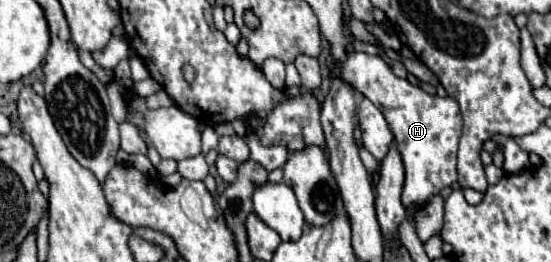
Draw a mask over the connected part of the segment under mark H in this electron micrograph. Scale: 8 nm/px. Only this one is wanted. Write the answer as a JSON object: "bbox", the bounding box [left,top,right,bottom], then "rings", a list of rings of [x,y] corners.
{"bbox":[330,52,462,214],"rings":[[[348,52],[340,62],[332,60],[330,76],[350,84],[354,92],[366,96],[382,110],[406,168],[402,202],[408,214],[412,206],[420,206],[420,202],[426,202],[432,194],[438,194],[442,188],[456,182],[456,150],[462,130],[462,116],[454,98],[426,94],[422,88],[398,78],[380,56],[366,52]]]}

